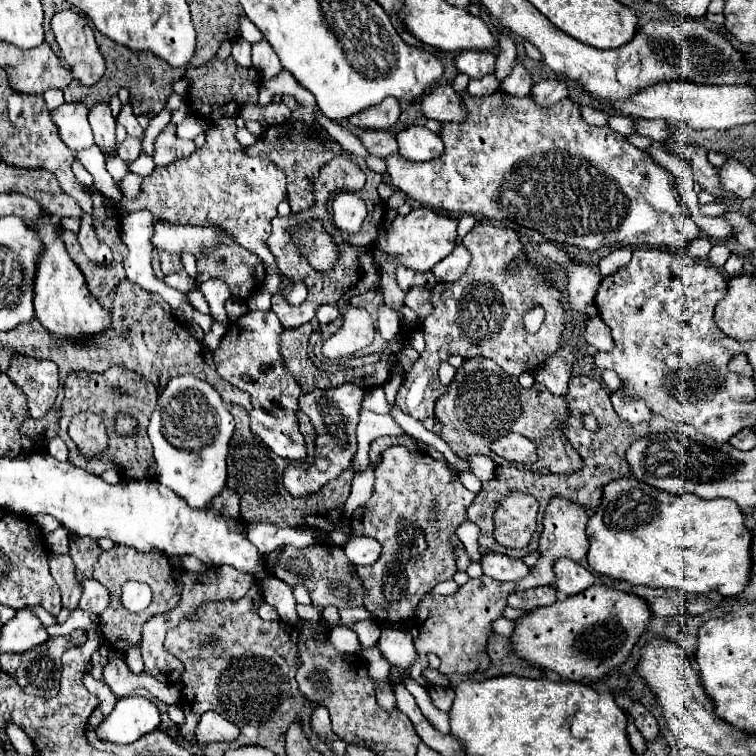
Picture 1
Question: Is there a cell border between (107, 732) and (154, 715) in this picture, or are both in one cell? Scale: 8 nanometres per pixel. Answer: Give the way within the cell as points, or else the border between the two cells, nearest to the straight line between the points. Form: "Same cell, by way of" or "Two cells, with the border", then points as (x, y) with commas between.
Same cell, by way of (139, 714)

